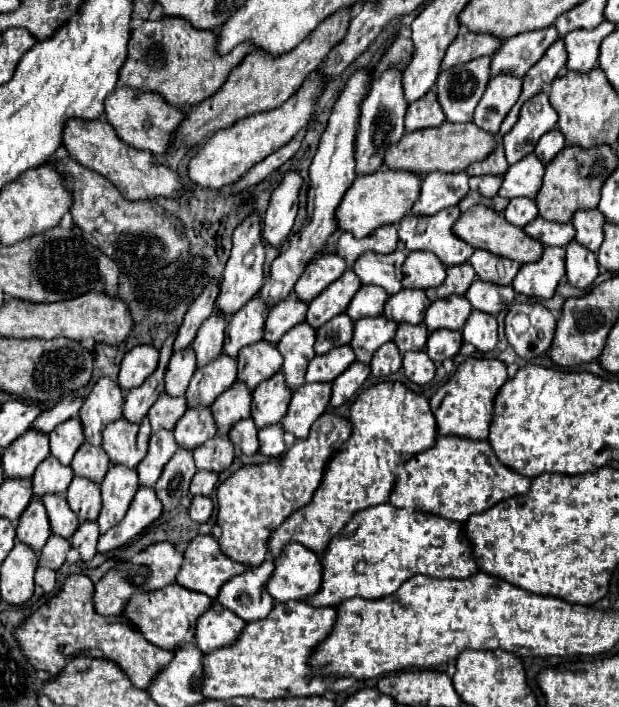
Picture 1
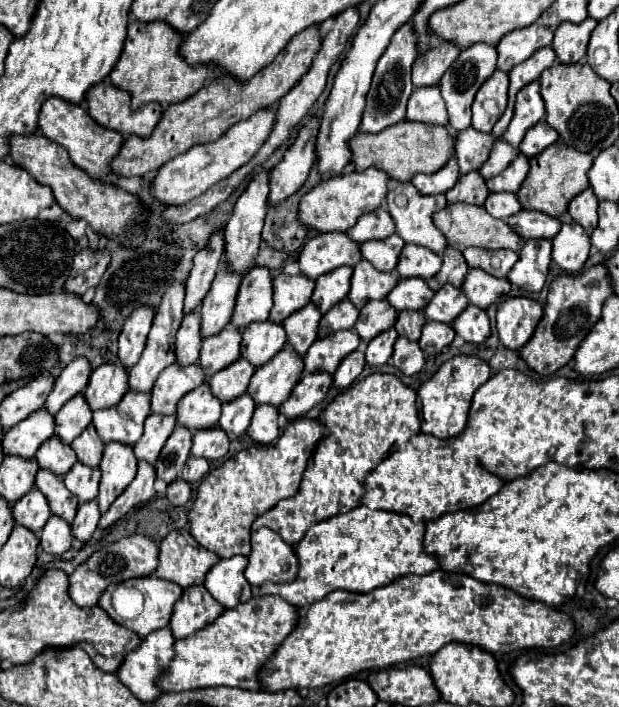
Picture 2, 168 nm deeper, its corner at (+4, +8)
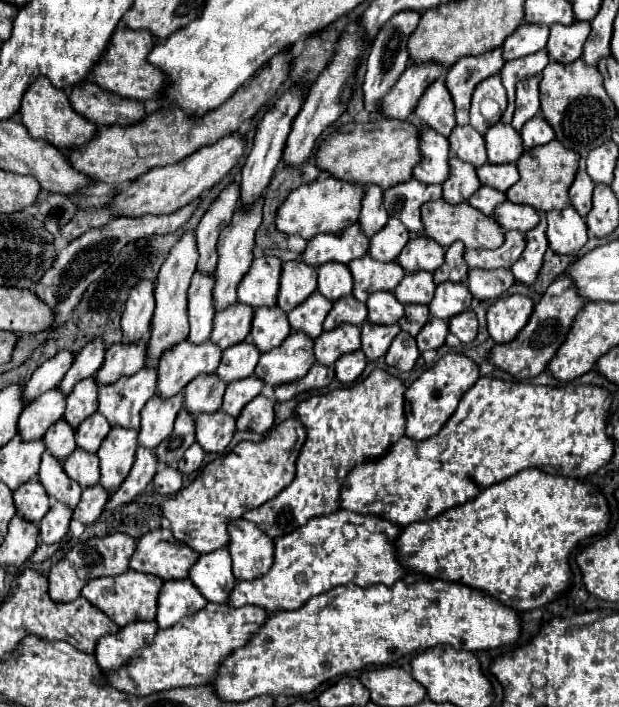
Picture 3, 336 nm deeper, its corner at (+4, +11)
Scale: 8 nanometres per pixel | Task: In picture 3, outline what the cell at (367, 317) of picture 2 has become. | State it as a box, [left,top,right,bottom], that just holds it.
[366,291,404,325]

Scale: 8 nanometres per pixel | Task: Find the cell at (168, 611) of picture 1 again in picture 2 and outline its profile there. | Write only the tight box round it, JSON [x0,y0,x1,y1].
[100,576,184,638]

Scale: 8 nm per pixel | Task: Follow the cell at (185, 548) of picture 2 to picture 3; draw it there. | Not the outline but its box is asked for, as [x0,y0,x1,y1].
[130,529,198,581]

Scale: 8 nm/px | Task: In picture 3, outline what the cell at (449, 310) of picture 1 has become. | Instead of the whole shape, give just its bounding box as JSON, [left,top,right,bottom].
[430,283,472,319]

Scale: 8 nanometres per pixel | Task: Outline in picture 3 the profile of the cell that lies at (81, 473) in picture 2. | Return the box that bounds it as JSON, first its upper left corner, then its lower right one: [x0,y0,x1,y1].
[64,449,100,489]

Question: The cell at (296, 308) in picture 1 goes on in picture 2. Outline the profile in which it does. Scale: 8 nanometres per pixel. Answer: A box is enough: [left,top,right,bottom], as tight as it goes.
[270,274,314,324]

